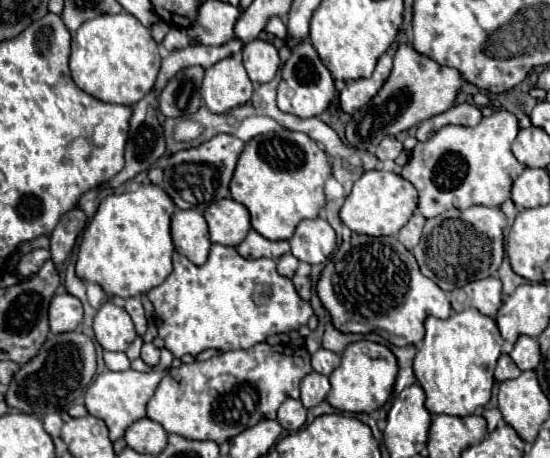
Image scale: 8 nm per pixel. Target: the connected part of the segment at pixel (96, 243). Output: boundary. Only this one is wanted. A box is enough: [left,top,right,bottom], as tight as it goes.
[77,185,175,297]

